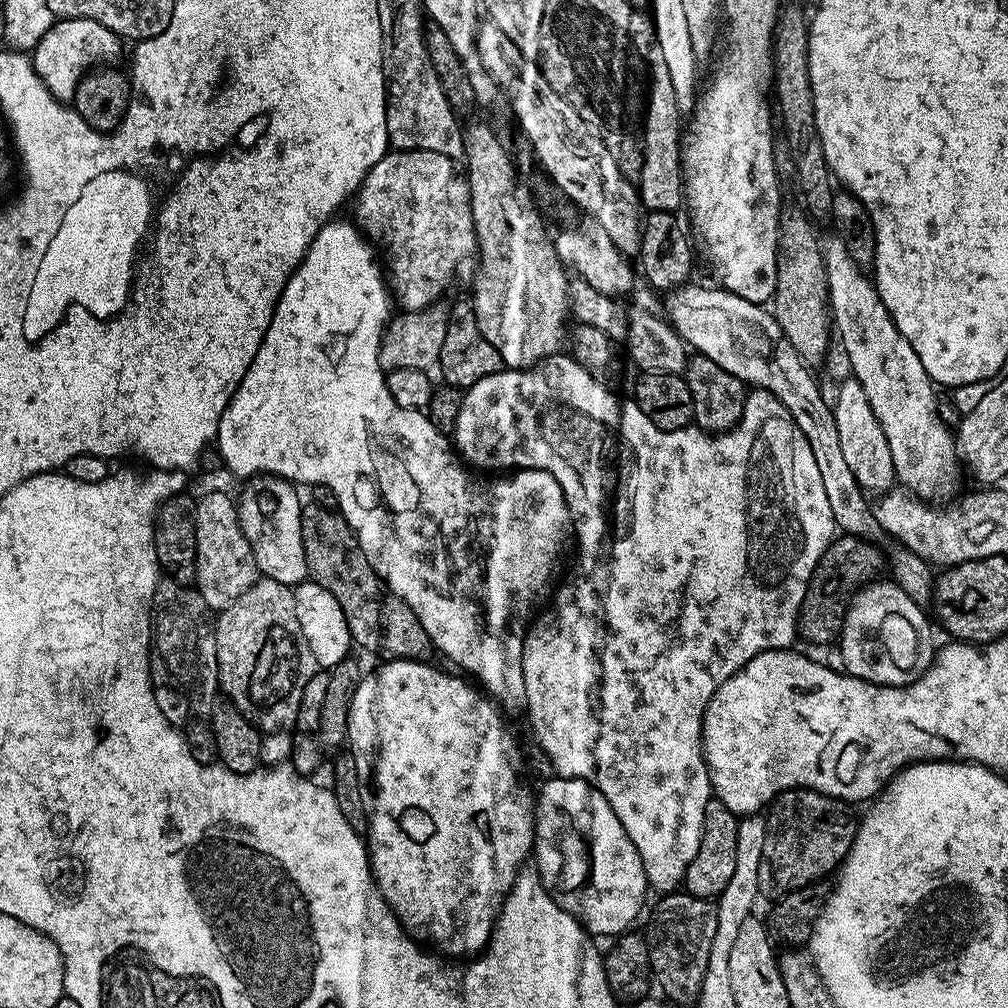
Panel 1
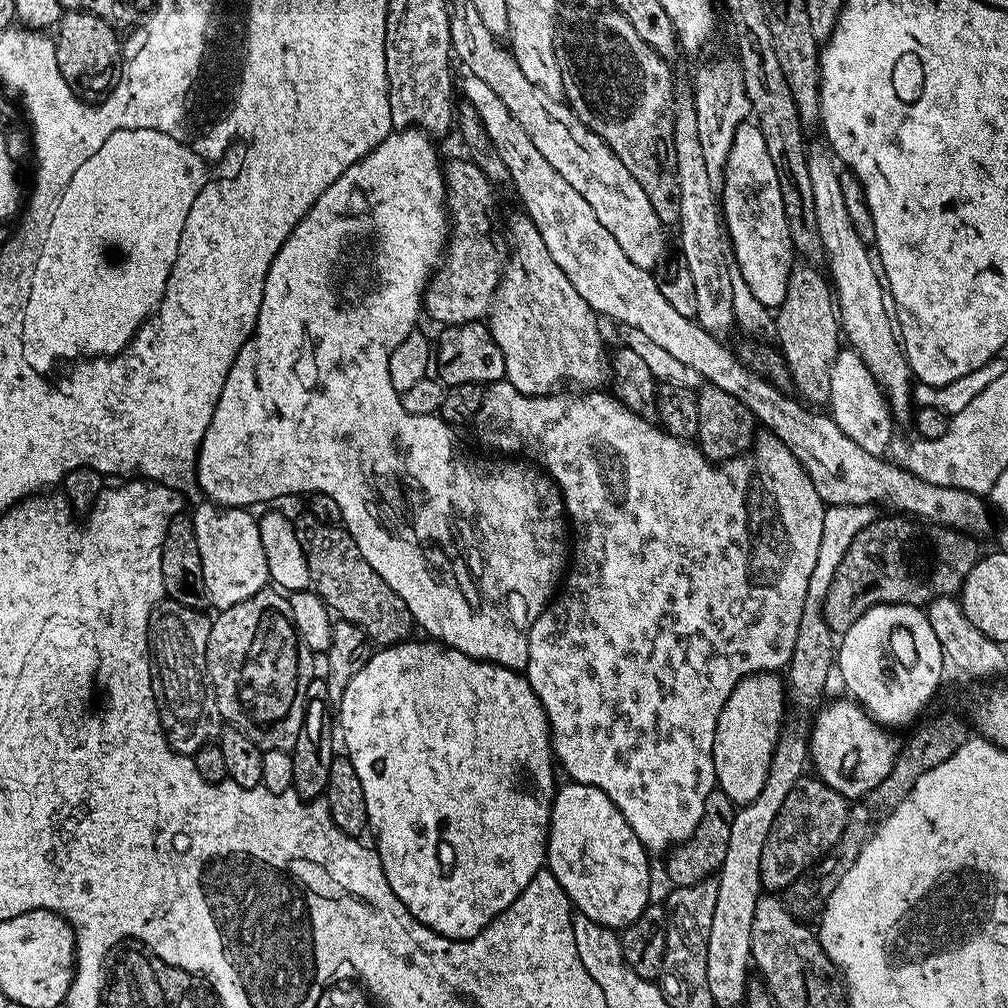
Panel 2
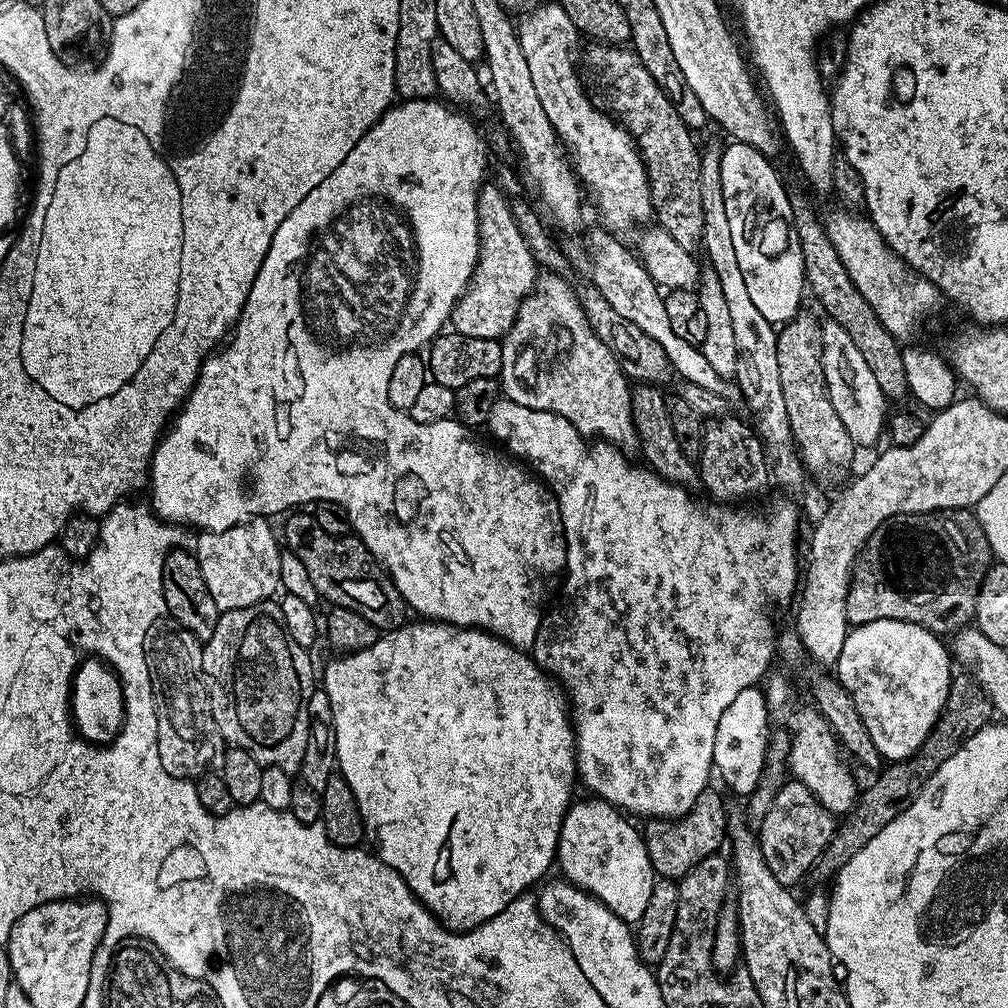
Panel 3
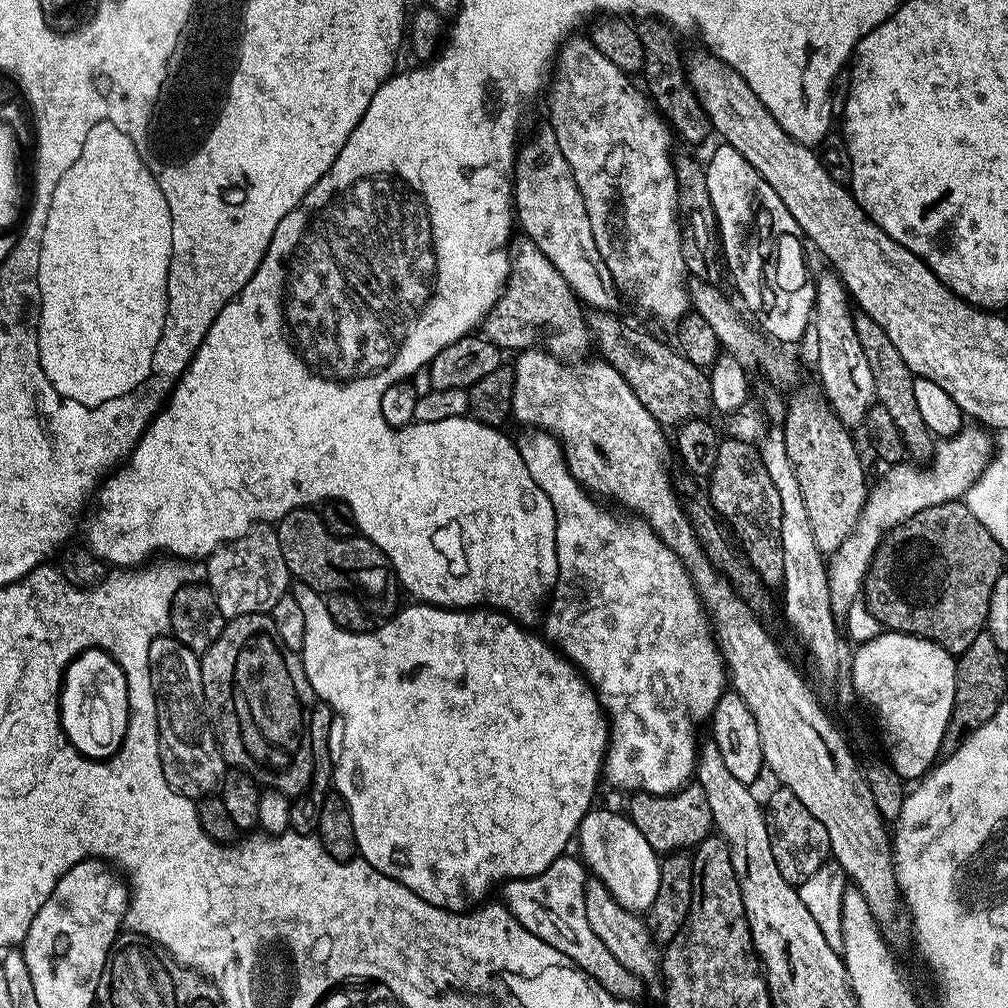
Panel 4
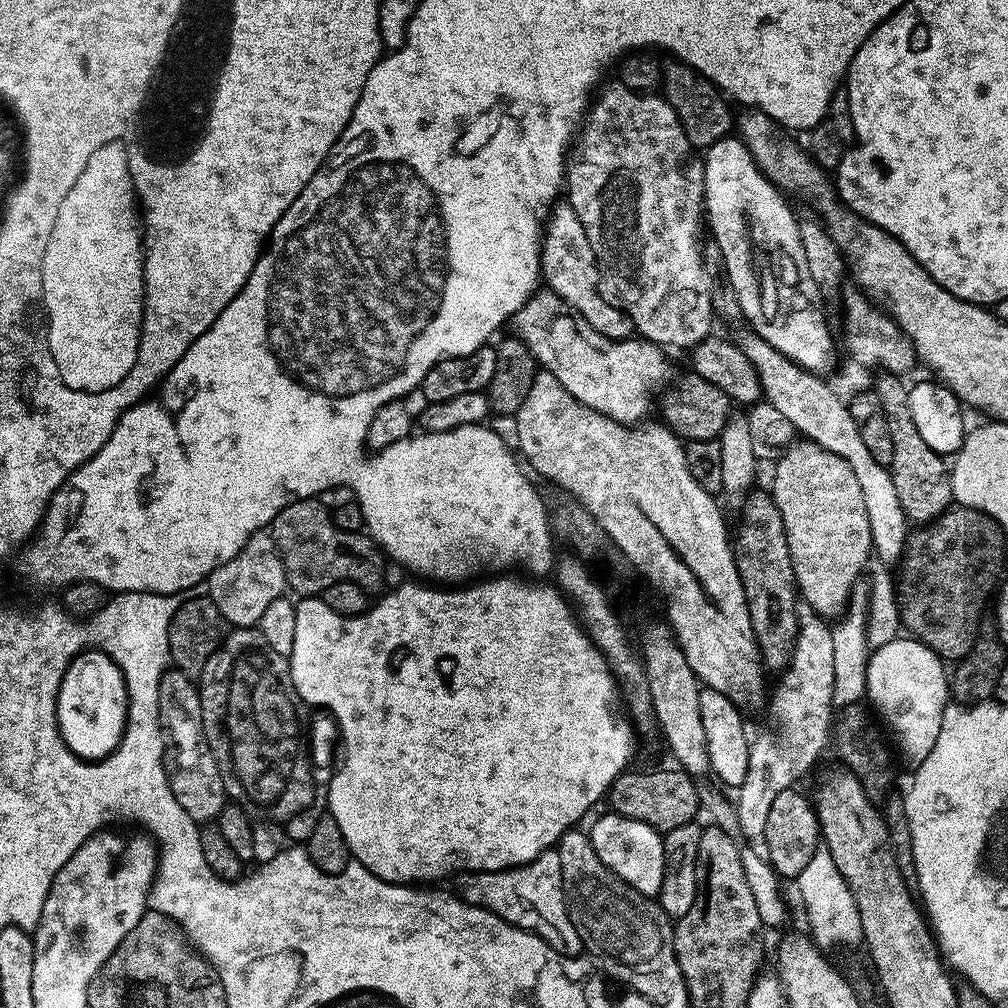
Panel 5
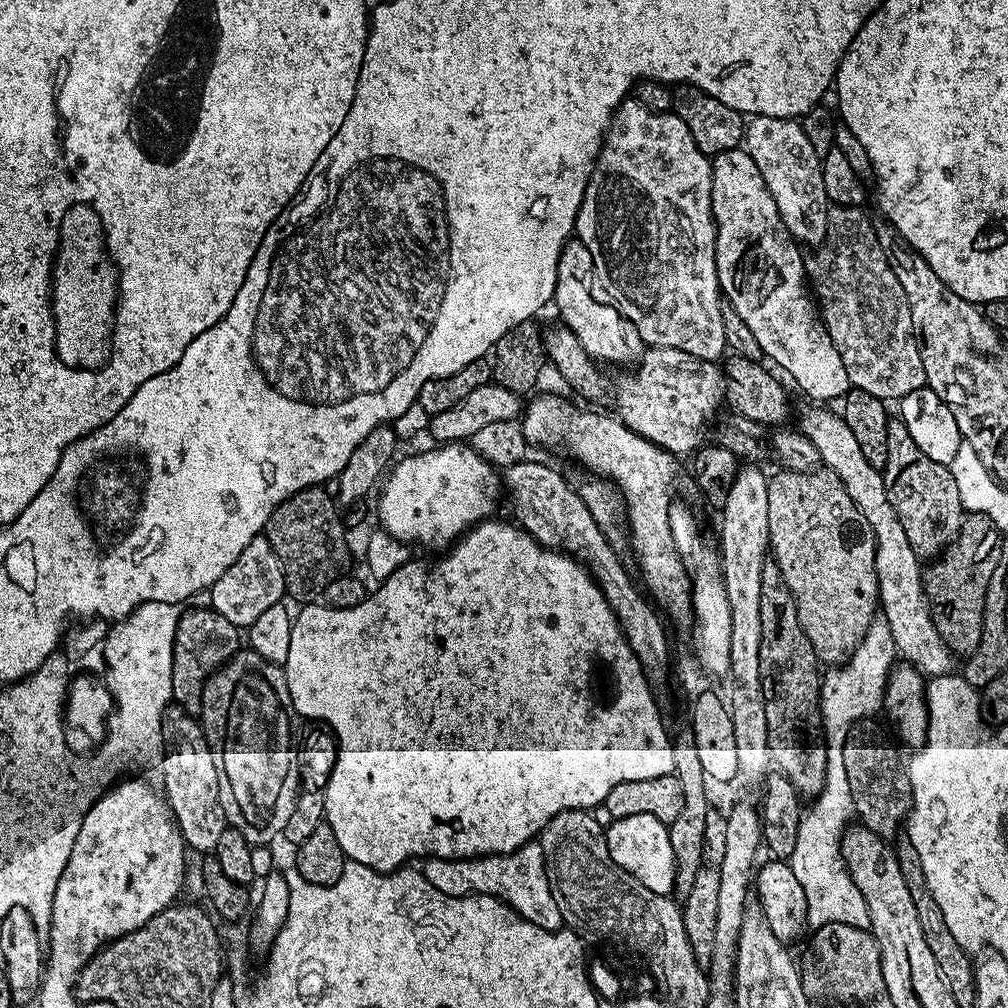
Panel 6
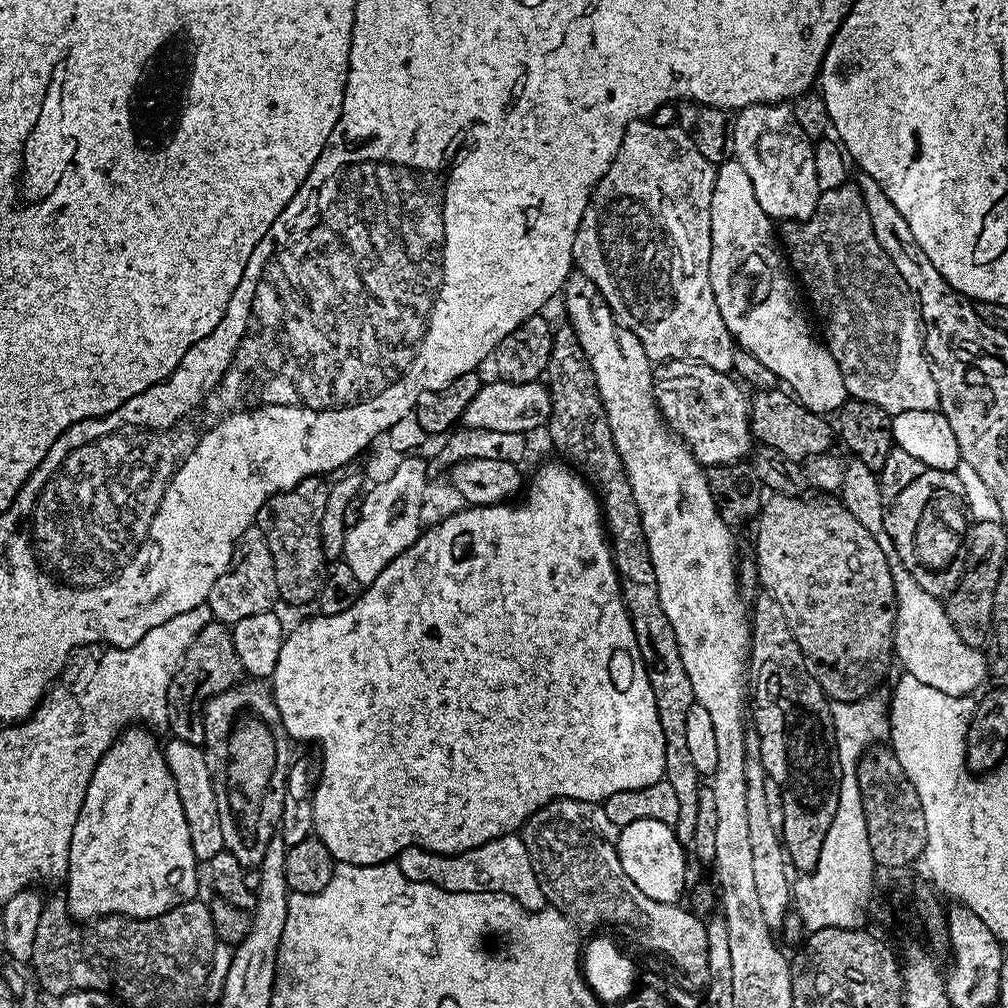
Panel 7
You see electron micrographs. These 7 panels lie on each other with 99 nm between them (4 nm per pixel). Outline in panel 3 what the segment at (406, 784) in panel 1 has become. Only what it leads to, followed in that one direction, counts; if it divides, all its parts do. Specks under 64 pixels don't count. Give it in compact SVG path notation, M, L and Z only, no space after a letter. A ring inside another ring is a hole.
M427 618L419 621L421 624L411 624L405 622L398 628L385 631L378 642L374 642L374 646L363 648L351 654L341 655L340 660L332 660L324 668L324 676L322 675L322 683L328 687L328 692L332 692L332 701L329 704L336 704L336 731L335 744L336 754L335 763L338 765L339 775L343 776L346 783L350 786L350 790L354 794L354 798L358 802L358 810L360 817L364 819L365 825L376 835L376 844L378 855L384 860L398 875L408 883L408 889L416 897L420 903L444 925L445 928L451 928L454 932L468 932L472 928L482 926L490 918L494 918L502 910L506 910L506 906L510 906L510 902L514 902L520 896L525 895L529 891L528 888L535 880L543 881L549 875L548 867L553 867L556 860L556 847L558 846L558 838L562 830L562 822L564 816L568 813L570 805L573 803L572 783L577 783L578 773L576 771L576 733L572 727L572 718L570 715L570 701L566 695L565 689L561 687L555 679L549 677L543 668L538 667L535 659L527 651L515 648L514 645L508 644L505 640L501 640L499 636L494 636L490 632L481 632L478 628L459 628L453 624L441 624L433 622Z

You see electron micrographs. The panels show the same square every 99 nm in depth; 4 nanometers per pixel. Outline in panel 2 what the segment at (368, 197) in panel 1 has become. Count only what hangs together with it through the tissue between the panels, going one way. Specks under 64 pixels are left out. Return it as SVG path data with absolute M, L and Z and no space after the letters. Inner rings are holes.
M461 158L443 165L446 185L446 203L450 217L450 239L442 257L442 263L435 269L424 290L423 311L428 312L440 323L440 326L453 324L474 324L483 321L492 311L492 301L496 299L496 288L504 274L505 257L500 256L500 248L492 237L492 207L496 204L494 185L478 170L472 160Z

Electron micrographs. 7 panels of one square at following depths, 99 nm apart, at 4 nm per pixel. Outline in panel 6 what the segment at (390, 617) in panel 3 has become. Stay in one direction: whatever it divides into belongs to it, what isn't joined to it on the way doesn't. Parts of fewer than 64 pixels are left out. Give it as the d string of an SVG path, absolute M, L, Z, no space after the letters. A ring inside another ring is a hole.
M324 486L303 488L286 498L274 514L270 514L263 530L284 571L285 593L299 602L319 601L326 586L330 586L334 578L345 575L347 569L344 568L348 564L348 544L344 541L346 531L341 524L337 501L326 489Z

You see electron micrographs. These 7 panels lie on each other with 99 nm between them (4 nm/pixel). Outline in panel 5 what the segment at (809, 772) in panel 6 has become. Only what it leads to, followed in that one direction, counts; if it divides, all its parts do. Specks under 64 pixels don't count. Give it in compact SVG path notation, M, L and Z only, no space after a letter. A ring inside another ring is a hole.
M749 491L739 509L744 521L741 522L740 529L737 532L735 529L734 532L734 544L738 549L736 565L744 583L750 622L754 626L754 634L760 647L760 658L764 661L765 669L783 670L788 667L788 659L796 645L796 575L790 562L790 550L778 506L767 491L756 491Z

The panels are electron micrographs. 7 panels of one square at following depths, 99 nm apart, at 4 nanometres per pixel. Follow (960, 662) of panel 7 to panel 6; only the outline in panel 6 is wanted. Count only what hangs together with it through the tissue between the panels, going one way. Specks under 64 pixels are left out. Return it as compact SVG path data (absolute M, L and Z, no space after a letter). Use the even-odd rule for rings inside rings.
M808 406L800 416L799 431L814 444L818 450L823 467L829 469L846 486L846 494L862 510L870 530L876 535L876 577L880 598L878 608L894 634L896 651L907 663L916 668L925 677L947 676L953 671L954 653L942 642L942 634L932 621L932 611L928 605L928 595L924 593L924 577L921 561L914 554L910 541L906 539L906 530L894 514L894 506L886 498L884 473L881 469L866 462L862 449L858 446L850 426L846 426L843 415L827 412L824 406Z

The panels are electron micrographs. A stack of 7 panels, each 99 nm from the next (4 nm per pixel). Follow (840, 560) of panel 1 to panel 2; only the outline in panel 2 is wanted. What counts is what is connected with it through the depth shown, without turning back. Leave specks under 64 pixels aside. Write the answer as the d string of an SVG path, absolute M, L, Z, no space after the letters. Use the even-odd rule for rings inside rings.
M888 514L885 520L873 519L850 542L850 550L838 562L838 570L824 599L826 626L833 634L842 634L866 614L875 604L915 604L927 606L935 596L955 597L964 585L966 574L980 559L981 549L976 549L977 541L971 535L958 532L954 528L921 527L915 519L904 514Z

